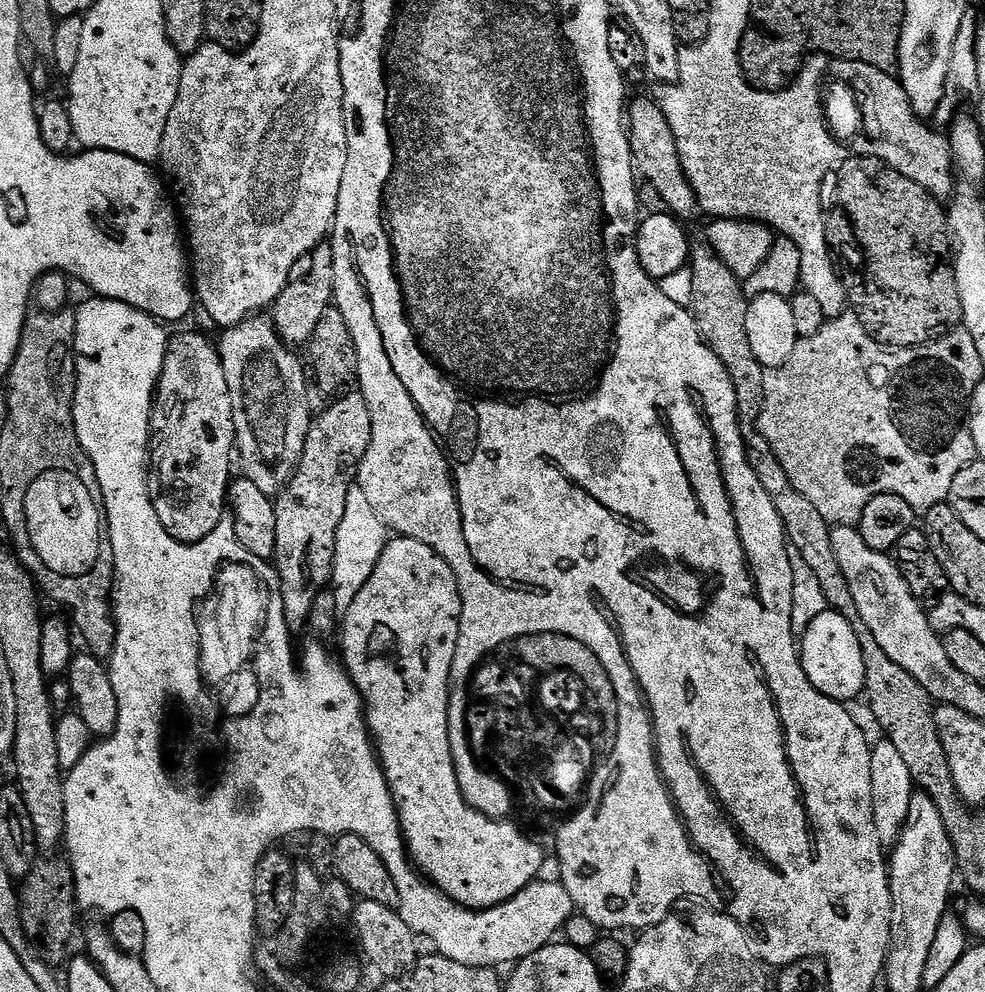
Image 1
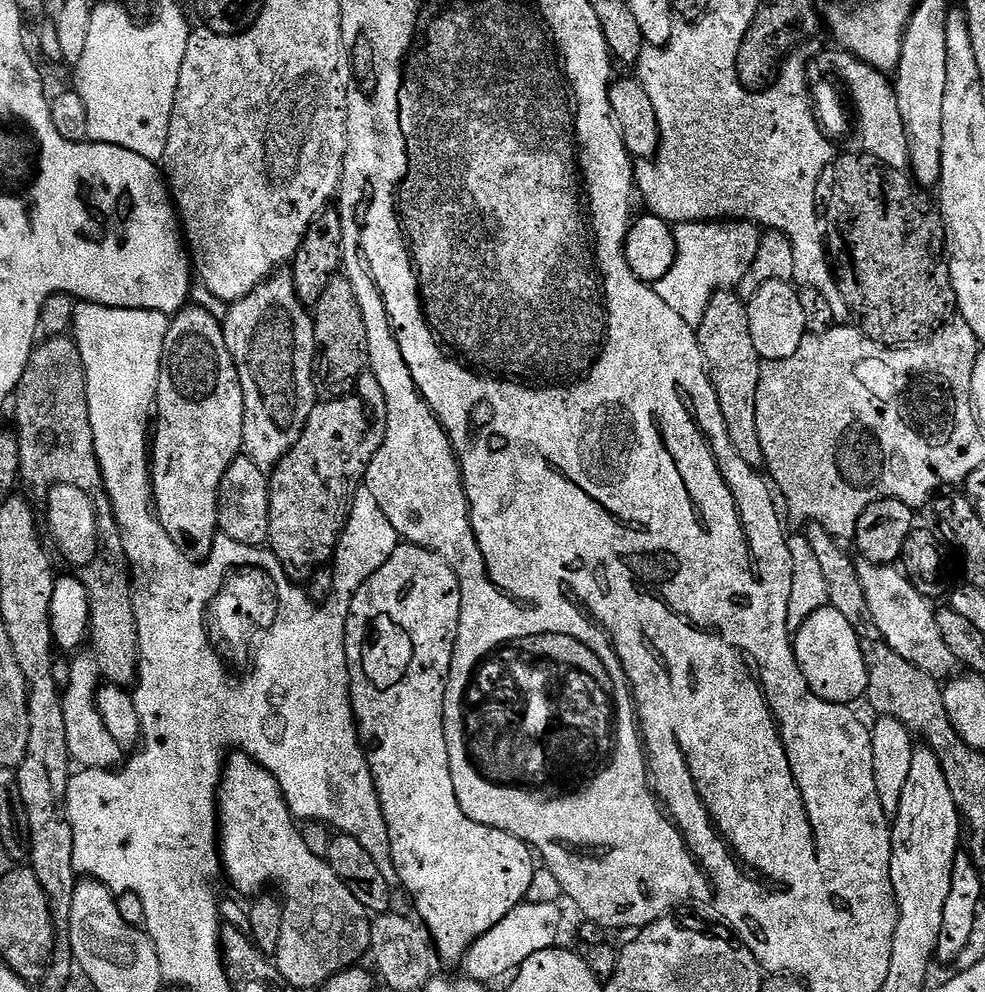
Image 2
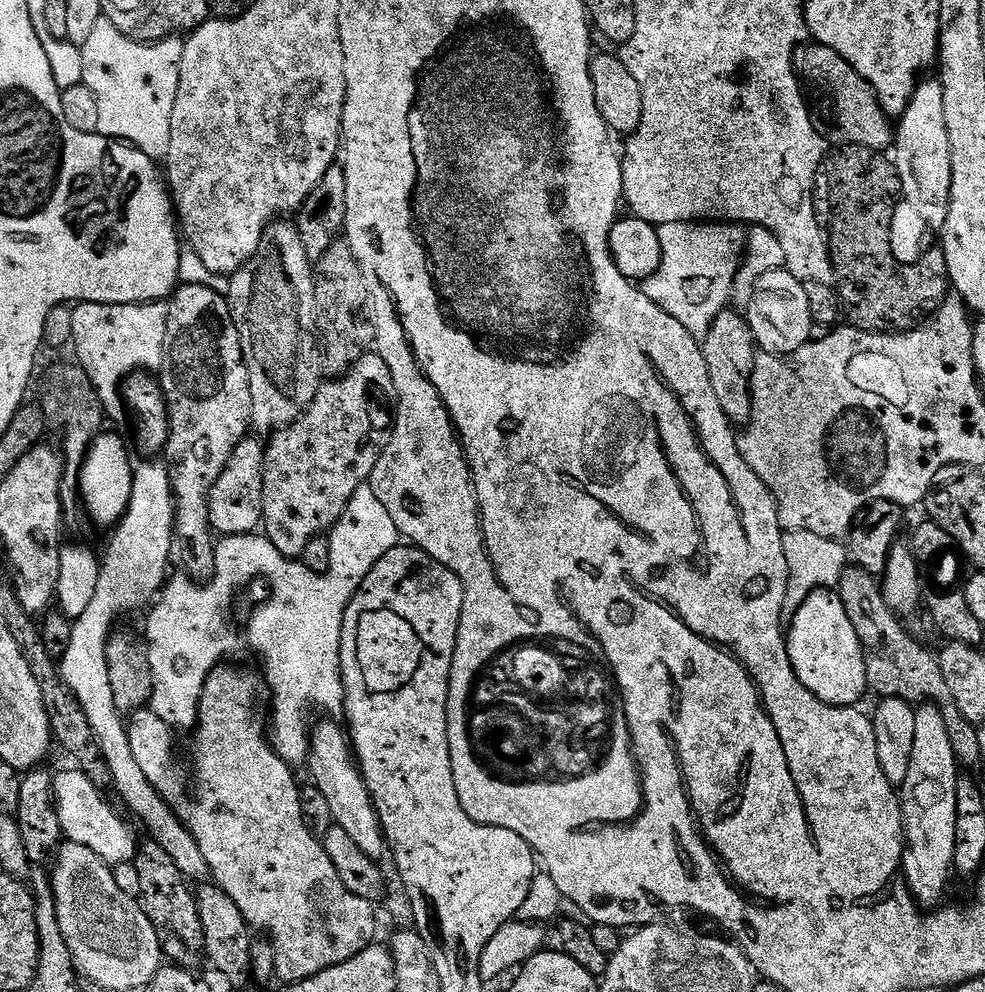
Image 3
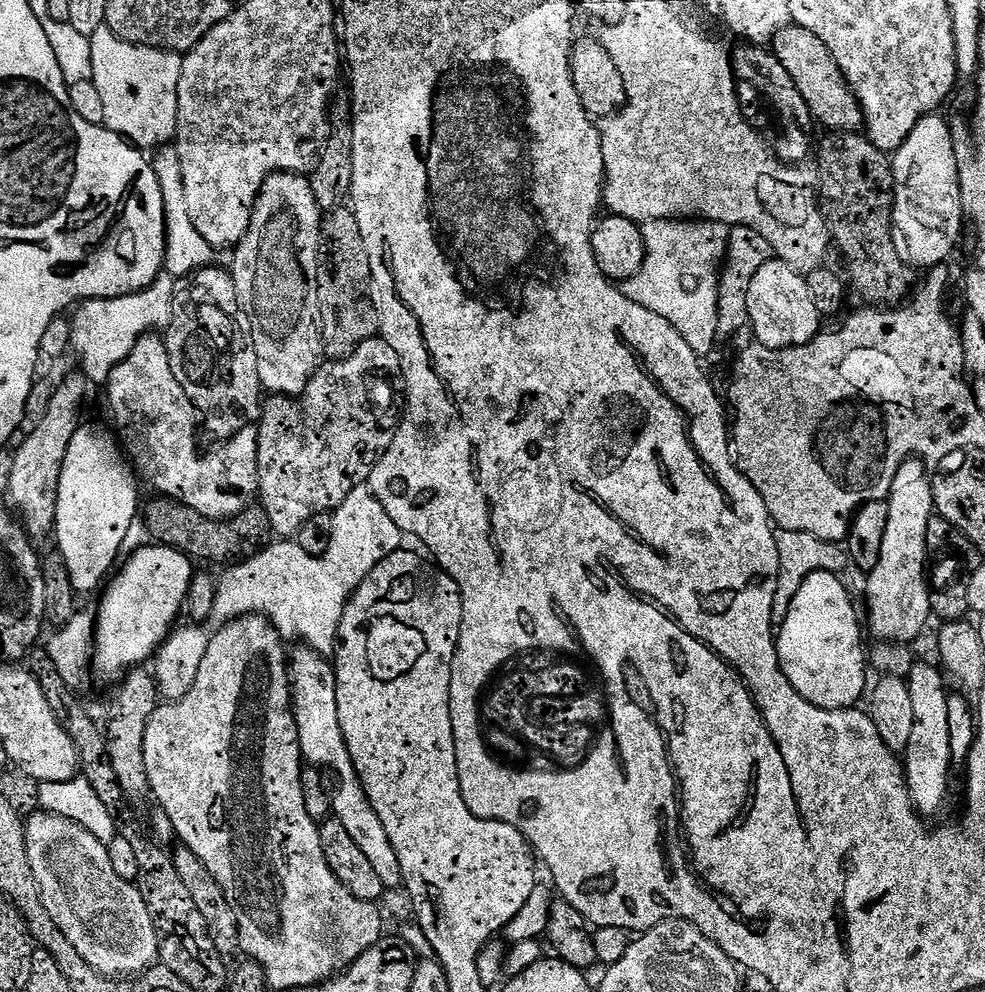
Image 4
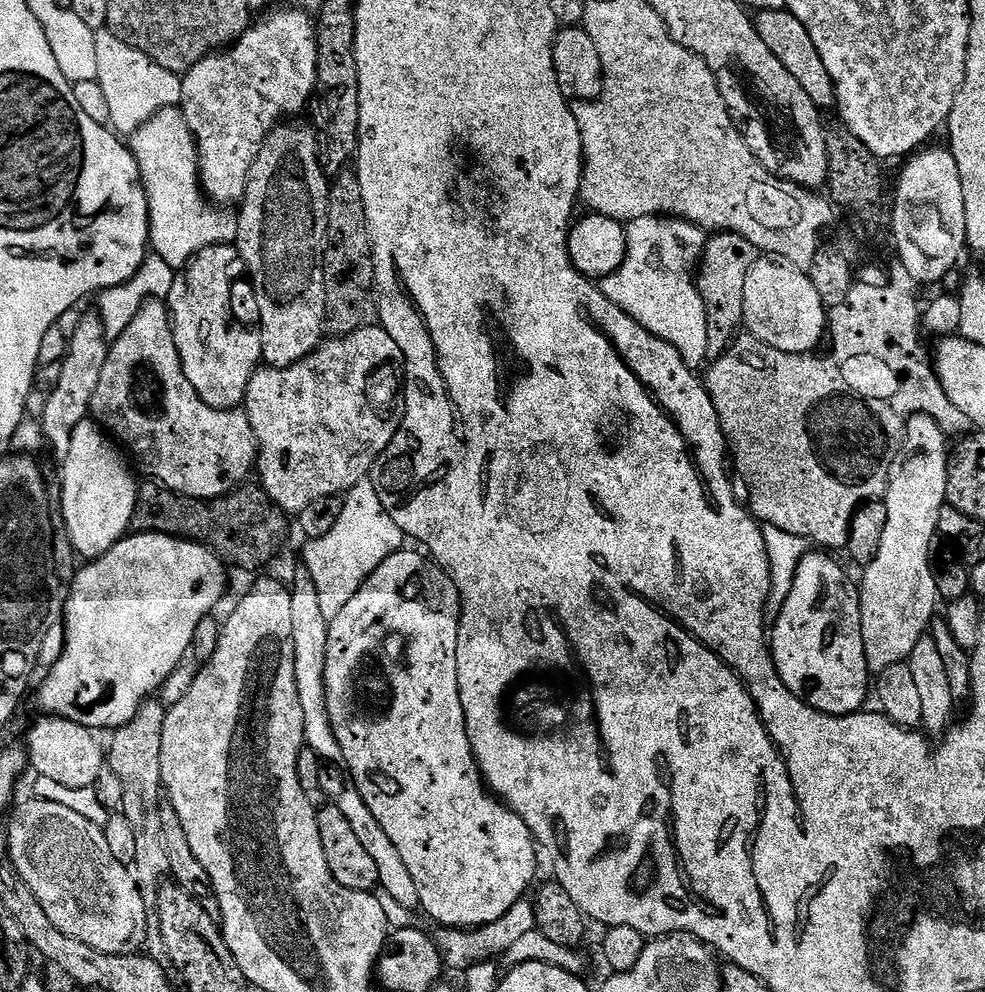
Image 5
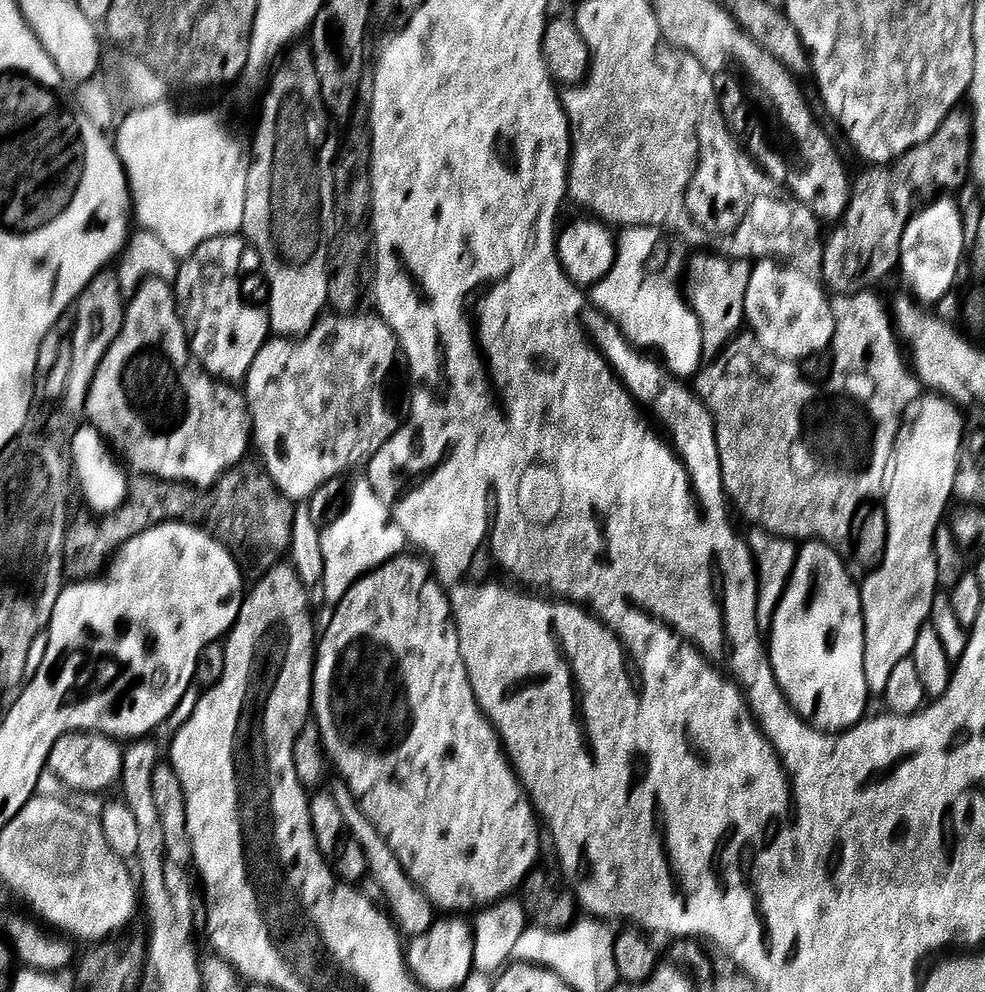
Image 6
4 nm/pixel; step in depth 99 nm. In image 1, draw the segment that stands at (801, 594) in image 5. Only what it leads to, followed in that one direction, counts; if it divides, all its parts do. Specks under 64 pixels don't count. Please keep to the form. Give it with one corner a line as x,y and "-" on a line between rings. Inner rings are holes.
831,610
818,614
818,618
814,618
804,631
798,651
806,678
810,678
812,685
826,694
826,698
849,702
864,692
866,662
862,658
862,646
858,642
858,634
854,634
854,626
850,626
842,614

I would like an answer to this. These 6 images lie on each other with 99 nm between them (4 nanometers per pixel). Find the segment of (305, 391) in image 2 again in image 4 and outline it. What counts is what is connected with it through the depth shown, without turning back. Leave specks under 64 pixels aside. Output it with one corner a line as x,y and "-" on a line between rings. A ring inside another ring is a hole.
275,172
256,195
250,226
231,253
236,297
254,333
260,387
268,394
299,396
325,359
318,306
320,216
307,175

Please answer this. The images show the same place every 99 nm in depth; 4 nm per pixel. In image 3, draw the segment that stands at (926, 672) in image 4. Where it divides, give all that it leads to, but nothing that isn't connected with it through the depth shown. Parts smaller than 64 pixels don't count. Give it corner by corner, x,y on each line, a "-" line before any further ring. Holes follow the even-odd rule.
932,702
921,703
916,708
914,718
914,750
910,753
910,771
906,774
906,782
898,788
906,845
902,871
908,889
912,891
912,899
921,905
939,905
948,888
948,875
952,876
954,872
957,789
961,775
954,746
950,746
950,736
939,708

